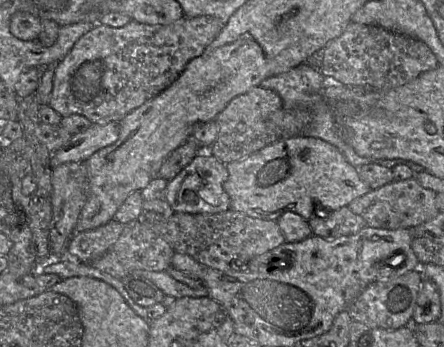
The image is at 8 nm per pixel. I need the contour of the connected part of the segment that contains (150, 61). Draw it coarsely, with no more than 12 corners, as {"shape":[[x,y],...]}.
{"shape":[[97,25],[54,65],[47,105],[119,122],[223,26]]}

